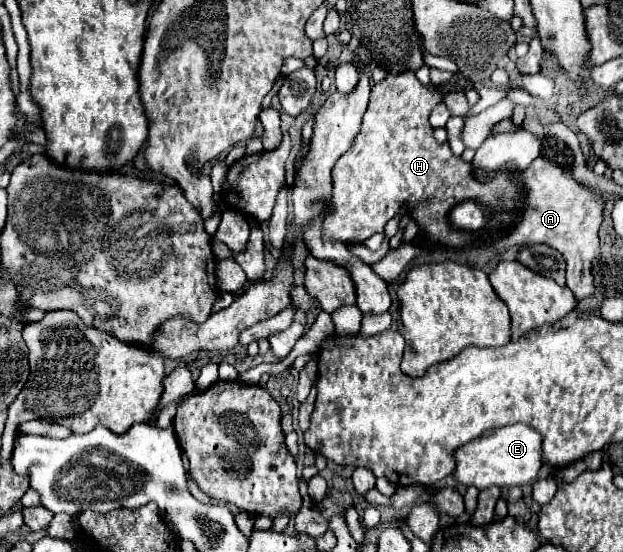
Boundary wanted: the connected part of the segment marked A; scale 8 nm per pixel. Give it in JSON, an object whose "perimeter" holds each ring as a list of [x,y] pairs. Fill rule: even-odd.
{"perimeter":[[[538,158],[522,172],[522,182],[526,186],[526,210],[520,220],[510,228],[508,234],[494,236],[484,244],[494,250],[504,250],[514,244],[548,244],[562,252],[566,260],[566,286],[574,292],[576,300],[584,300],[594,292],[594,280],[590,274],[592,260],[598,260],[598,228],[602,224],[604,198],[590,192],[586,186],[578,184],[574,178],[564,176],[562,168]]]}

